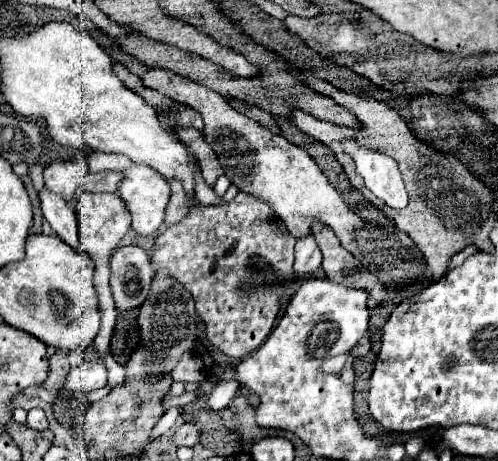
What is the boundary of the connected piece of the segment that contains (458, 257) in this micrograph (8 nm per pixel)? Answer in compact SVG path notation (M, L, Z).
M469 245L465 247L461 252L457 253L452 257L452 261L450 261L450 265L448 265L448 269L453 269L465 261L470 255L478 253L479 250L474 245Z

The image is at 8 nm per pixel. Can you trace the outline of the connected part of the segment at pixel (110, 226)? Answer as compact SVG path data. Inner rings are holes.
M80 193L75 212L78 215L78 227L80 227L82 245L84 245L86 253L92 257L92 261L96 263L94 287L96 287L96 293L98 293L98 305L100 305L102 323L100 323L100 331L98 331L98 335L94 339L94 347L96 347L96 351L100 355L106 355L108 347L110 347L112 329L114 329L114 323L116 323L116 307L114 307L114 299L112 299L112 293L110 293L110 285L108 285L110 255L118 247L124 233L130 229L130 213L128 213L126 203L122 201L122 197L118 193Z

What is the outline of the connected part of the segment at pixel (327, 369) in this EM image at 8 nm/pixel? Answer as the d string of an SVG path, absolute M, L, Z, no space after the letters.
M336 355L336 357L330 357L330 359L326 359L326 361L324 361L322 371L324 371L324 373L334 373L334 375L338 375L338 373L342 371L344 363L346 363L346 355Z

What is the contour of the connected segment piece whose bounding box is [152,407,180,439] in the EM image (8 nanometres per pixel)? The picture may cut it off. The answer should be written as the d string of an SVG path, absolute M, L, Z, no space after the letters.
M170 407L164 415L162 415L162 419L158 421L158 425L154 427L154 433L152 433L152 439L156 439L156 437L162 437L162 435L166 435L172 427L174 427L174 423L176 423L176 419L178 419L178 415L180 415L180 407Z

